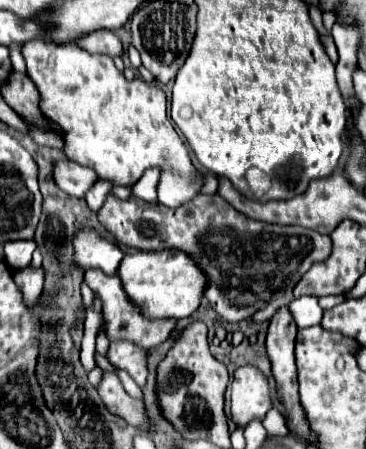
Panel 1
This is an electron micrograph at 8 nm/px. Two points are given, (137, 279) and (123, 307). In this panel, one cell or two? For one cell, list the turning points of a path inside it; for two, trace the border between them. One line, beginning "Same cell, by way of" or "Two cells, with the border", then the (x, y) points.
Two cells, with the border (117, 274), (121, 277), (123, 288), (128, 297), (137, 306), (140, 306), (142, 313), (147, 318), (151, 320), (169, 318), (178, 320)

